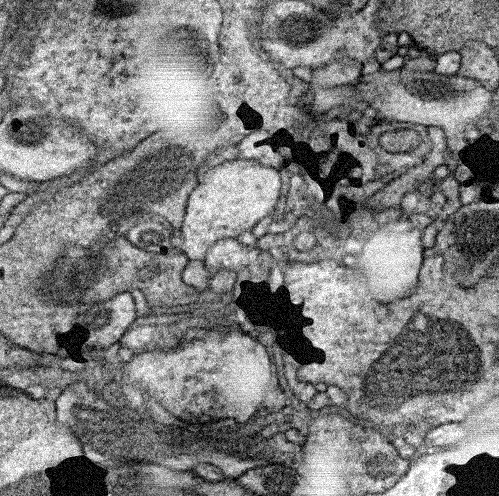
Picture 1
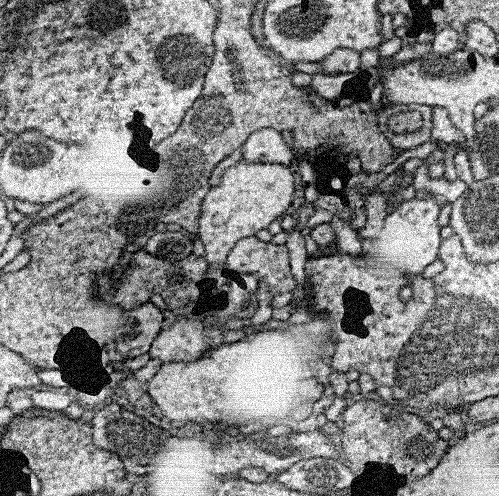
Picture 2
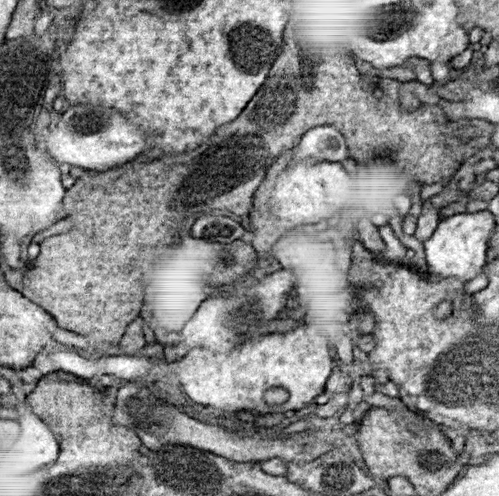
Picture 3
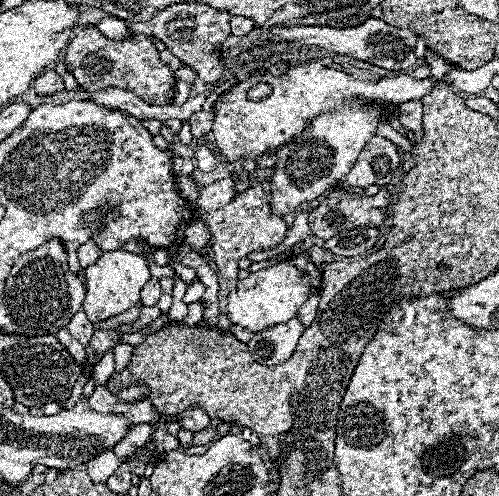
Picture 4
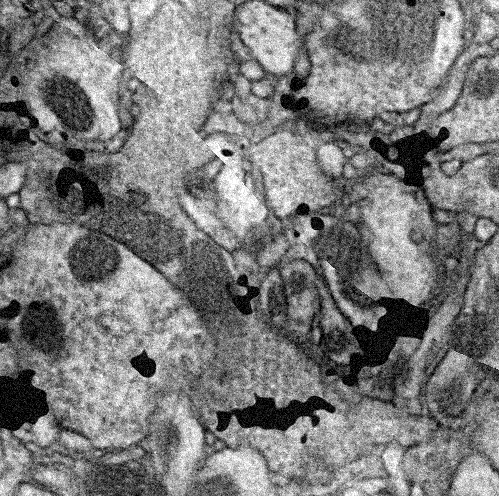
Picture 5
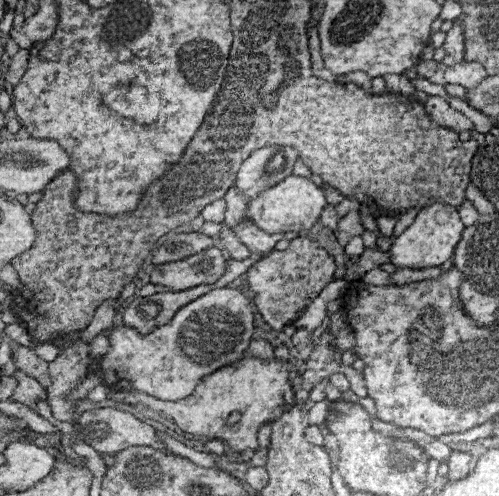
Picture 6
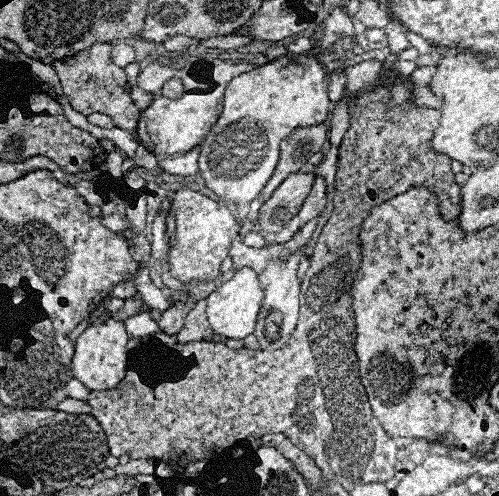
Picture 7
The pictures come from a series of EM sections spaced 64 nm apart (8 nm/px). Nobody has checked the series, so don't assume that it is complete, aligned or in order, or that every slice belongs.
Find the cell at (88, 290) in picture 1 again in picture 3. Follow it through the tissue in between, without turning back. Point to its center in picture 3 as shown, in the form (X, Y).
(221, 264)

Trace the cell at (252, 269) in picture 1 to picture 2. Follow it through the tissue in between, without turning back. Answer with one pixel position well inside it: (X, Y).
(270, 262)

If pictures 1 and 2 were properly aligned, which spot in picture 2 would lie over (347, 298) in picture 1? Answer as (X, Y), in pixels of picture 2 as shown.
(370, 285)

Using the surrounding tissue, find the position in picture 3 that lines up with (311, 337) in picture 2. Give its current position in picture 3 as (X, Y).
(345, 337)

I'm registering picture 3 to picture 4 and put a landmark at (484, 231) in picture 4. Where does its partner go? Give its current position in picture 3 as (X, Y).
(88, 210)

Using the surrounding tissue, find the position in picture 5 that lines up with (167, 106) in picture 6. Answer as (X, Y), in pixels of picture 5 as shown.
(133, 298)

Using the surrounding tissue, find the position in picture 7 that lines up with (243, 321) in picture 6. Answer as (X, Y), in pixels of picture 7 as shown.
(217, 182)

